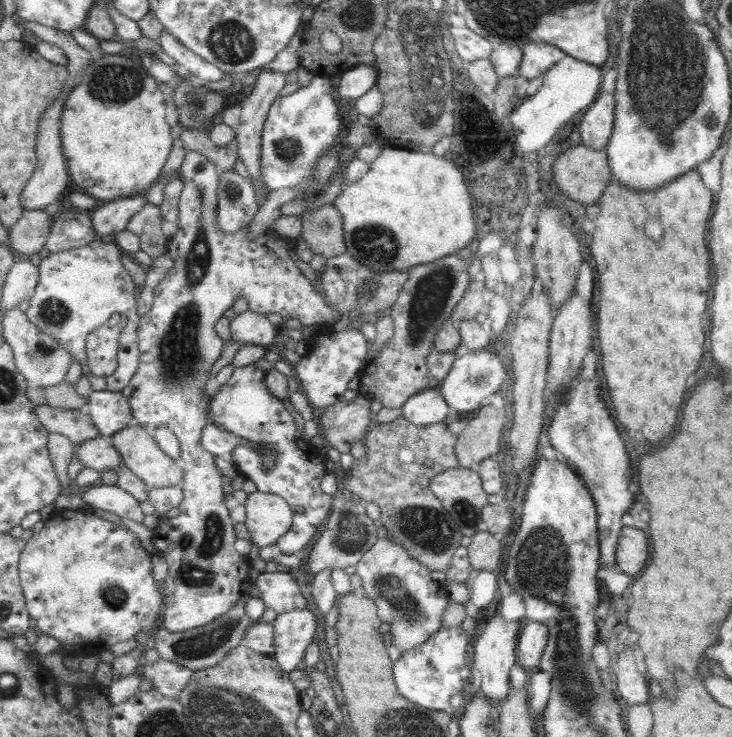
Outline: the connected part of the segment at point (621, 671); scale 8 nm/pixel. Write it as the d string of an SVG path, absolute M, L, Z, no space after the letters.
M623 647L613 667L619 695L627 706L648 704L650 692L646 678L638 672L632 650Z

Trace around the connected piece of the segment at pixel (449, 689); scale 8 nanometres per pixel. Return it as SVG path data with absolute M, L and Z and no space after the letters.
M442 626L426 643L402 653L400 659L393 662L393 677L397 692L417 706L424 706L434 711L450 711L452 709L450 698L468 688L468 682L460 675L460 670L466 666L466 662L469 662L466 658L468 645L467 632L462 626L453 628Z

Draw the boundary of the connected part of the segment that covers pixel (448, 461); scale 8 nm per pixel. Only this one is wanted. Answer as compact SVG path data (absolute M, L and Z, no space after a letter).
M402 416L389 423L374 423L365 434L365 455L353 460L349 469L344 470L344 478L340 482L346 490L350 490L364 503L374 502L378 505L381 512L378 525L388 531L392 541L405 548L418 563L440 572L446 572L450 566L452 555L460 546L463 534L440 499L429 490L429 480L445 470L459 467L455 455L456 441L457 435L443 422L416 426Z

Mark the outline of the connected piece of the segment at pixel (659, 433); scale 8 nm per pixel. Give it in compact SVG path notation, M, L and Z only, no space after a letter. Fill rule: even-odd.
M692 169L686 174L681 174L677 179L671 180L657 189L636 192L636 190L628 188L626 185L620 184L614 179L610 179L602 196L597 200L597 206L600 206L598 216L594 216L594 232L592 232L592 244L590 244L590 254L592 260L596 264L596 274L598 274L598 282L602 288L598 288L598 340L600 340L600 350L602 352L602 372L606 376L606 386L610 392L610 400L614 404L614 410L618 414L618 420L632 432L642 432L646 440L650 440L652 444L660 442L662 438L666 438L672 430L674 424L678 420L678 410L682 408L682 394L686 394L686 380L690 374L694 374L698 362L702 360L704 354L704 330L702 330L702 314L706 312L706 302L708 302L708 286L710 286L710 252L706 246L706 230L708 230L708 220L712 216L712 192L702 184L700 174ZM648 218L658 220L664 226L664 238L660 242L654 242L650 238L644 236L644 222Z

